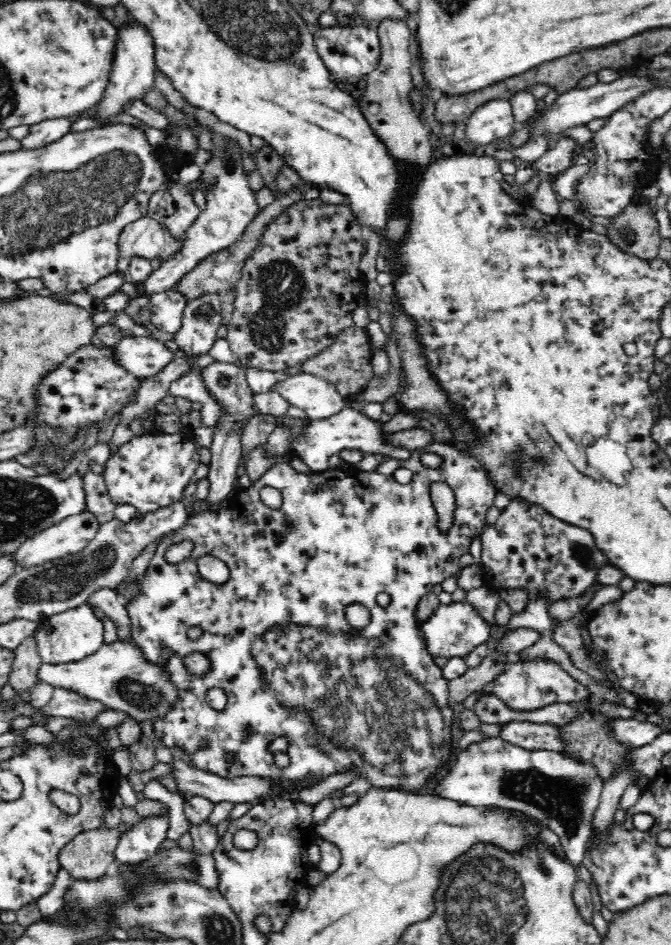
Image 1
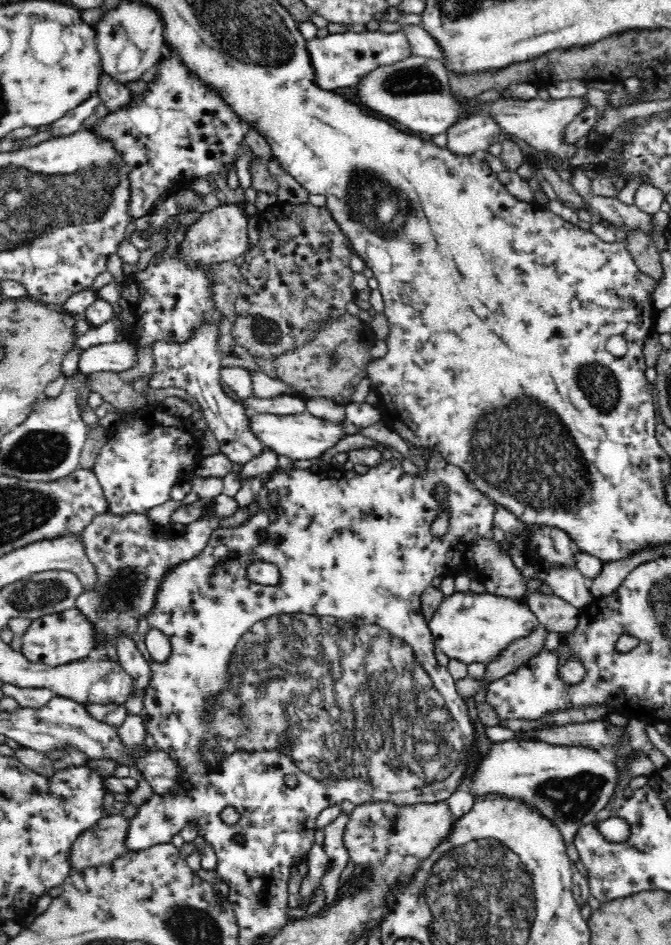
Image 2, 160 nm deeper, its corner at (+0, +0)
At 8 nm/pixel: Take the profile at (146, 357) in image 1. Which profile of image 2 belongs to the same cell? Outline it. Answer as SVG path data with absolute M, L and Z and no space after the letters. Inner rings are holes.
M120 339L110 344L90 346L82 352L78 368L86 374L92 372L126 372L138 364L138 346Z

